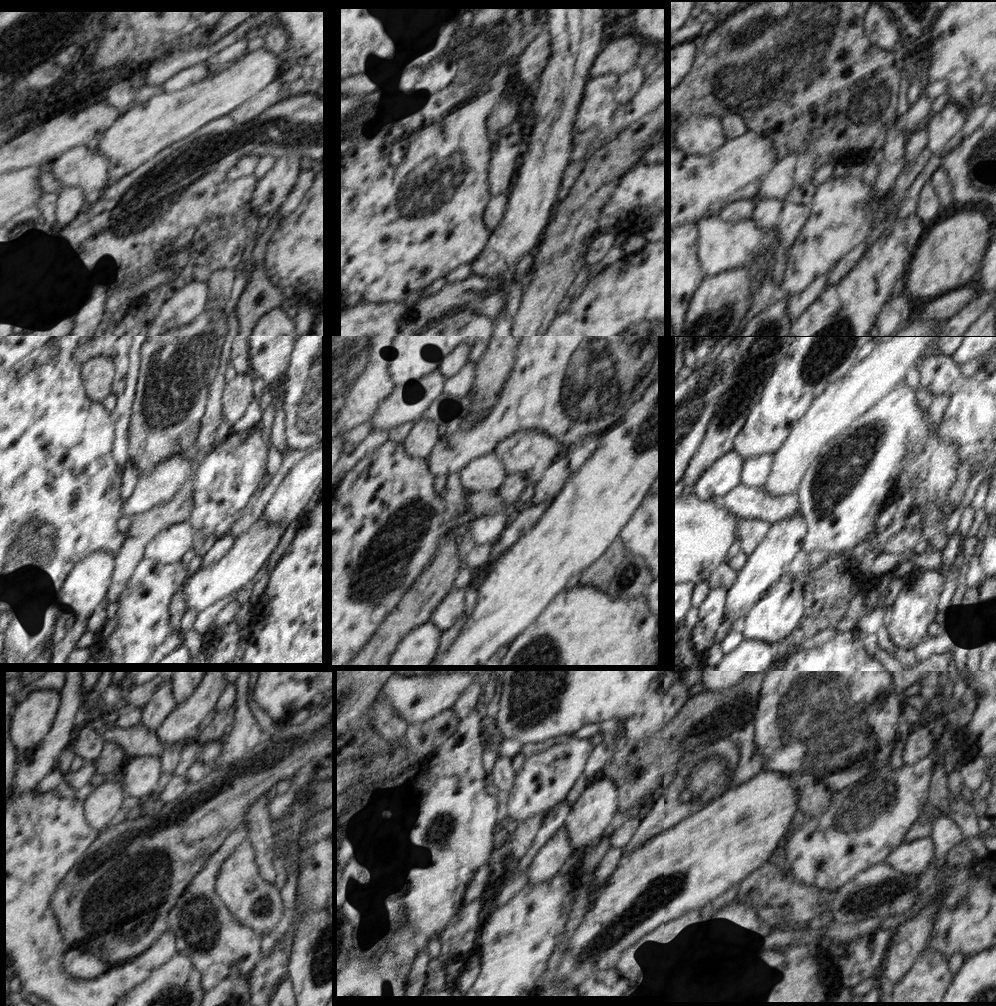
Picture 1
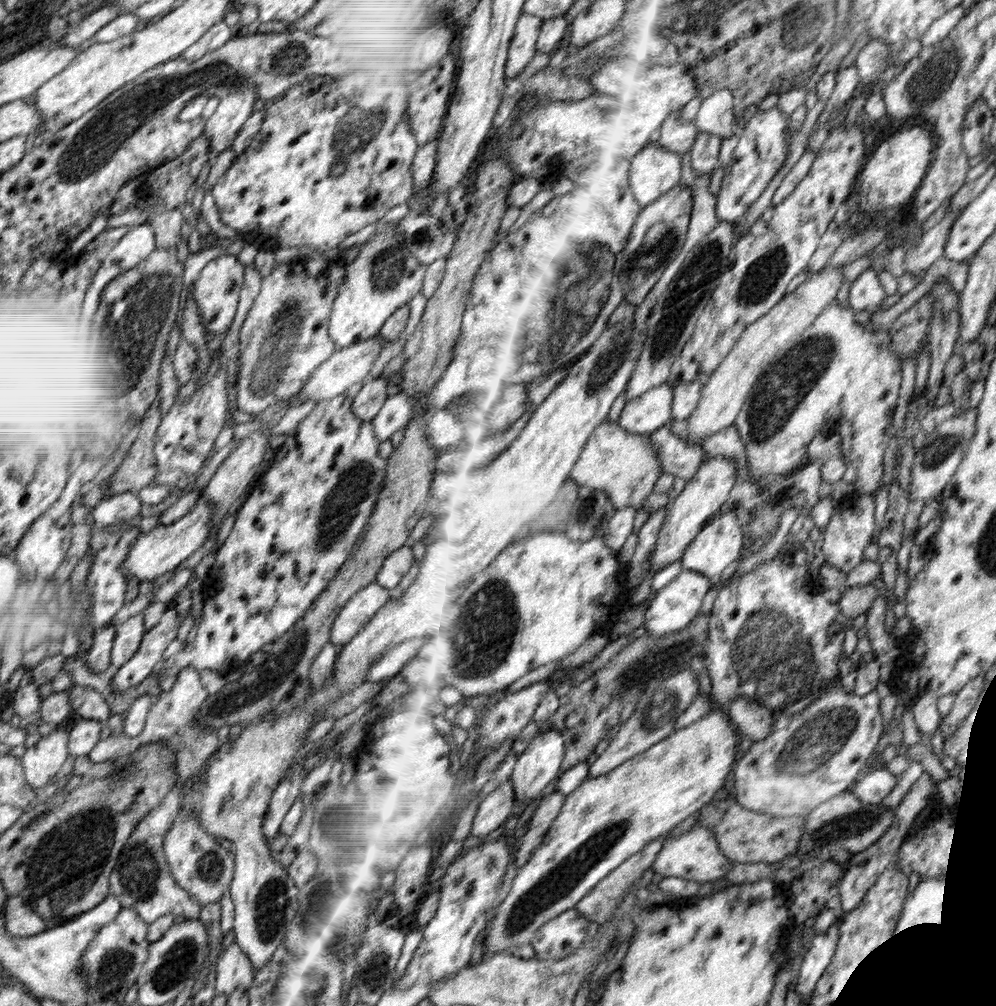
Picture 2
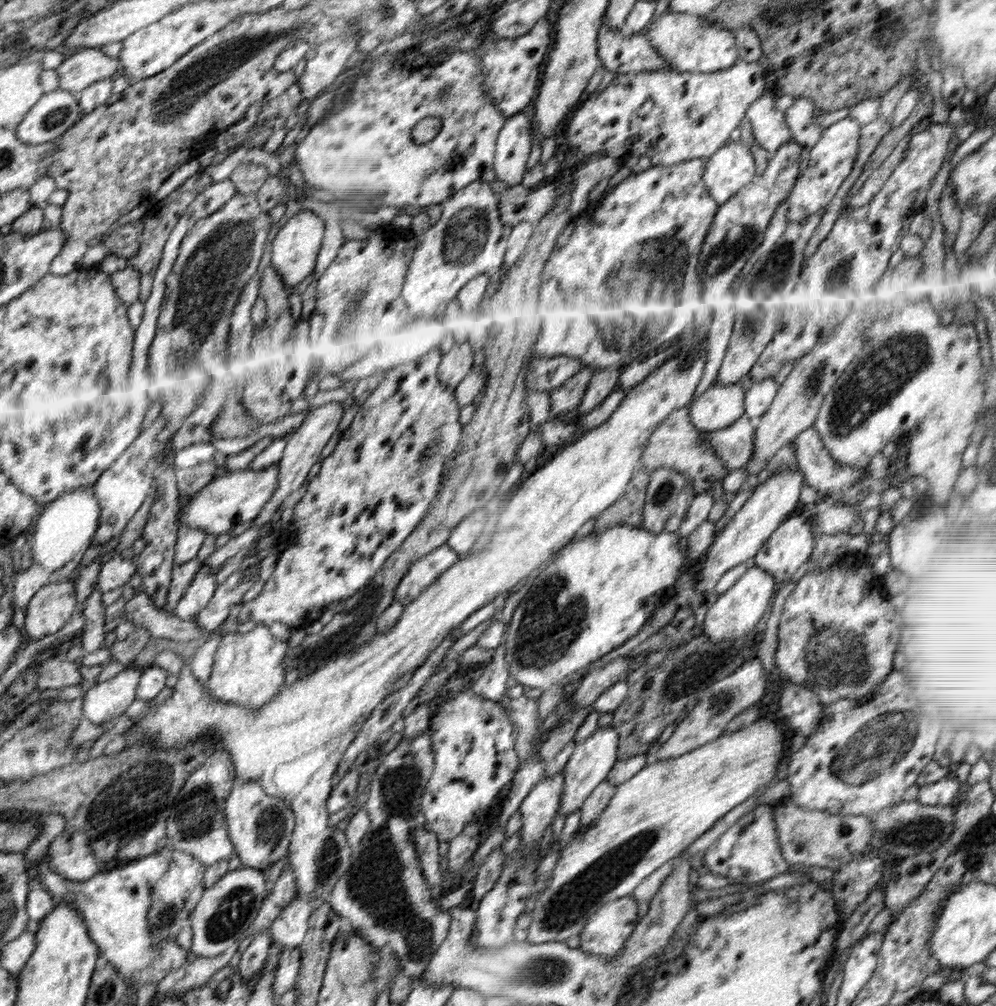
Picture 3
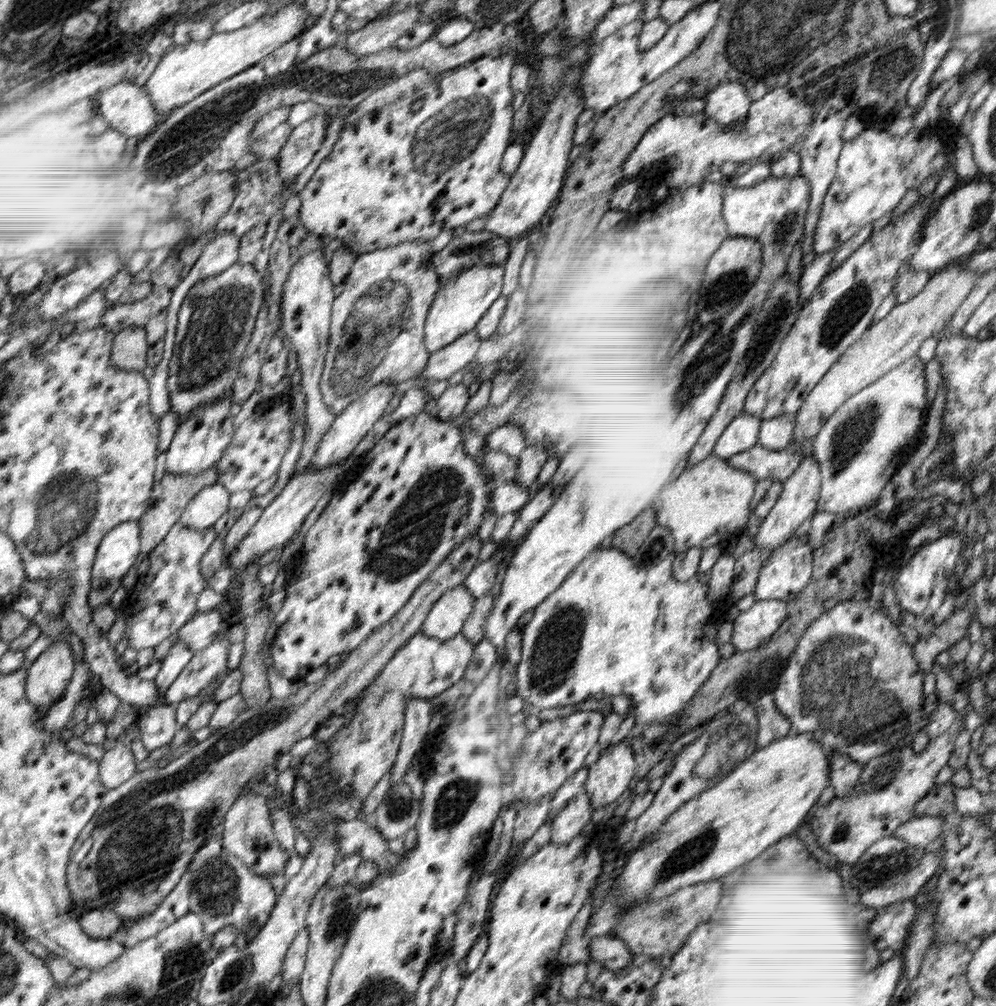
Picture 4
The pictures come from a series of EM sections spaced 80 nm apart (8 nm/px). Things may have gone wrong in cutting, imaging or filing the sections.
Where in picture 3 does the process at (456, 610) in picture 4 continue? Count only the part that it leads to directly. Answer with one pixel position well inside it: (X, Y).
(421, 575)

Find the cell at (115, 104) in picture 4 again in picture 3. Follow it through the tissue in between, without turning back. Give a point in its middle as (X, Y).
(81, 70)

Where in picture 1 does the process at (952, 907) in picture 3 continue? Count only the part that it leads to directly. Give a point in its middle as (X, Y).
(991, 980)

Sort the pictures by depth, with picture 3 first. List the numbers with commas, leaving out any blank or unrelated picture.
3, 2, 1, 4

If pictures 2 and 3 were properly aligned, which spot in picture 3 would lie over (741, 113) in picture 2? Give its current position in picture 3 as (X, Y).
(822, 117)

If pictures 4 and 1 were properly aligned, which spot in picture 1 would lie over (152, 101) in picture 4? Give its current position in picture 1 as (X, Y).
(115, 157)

